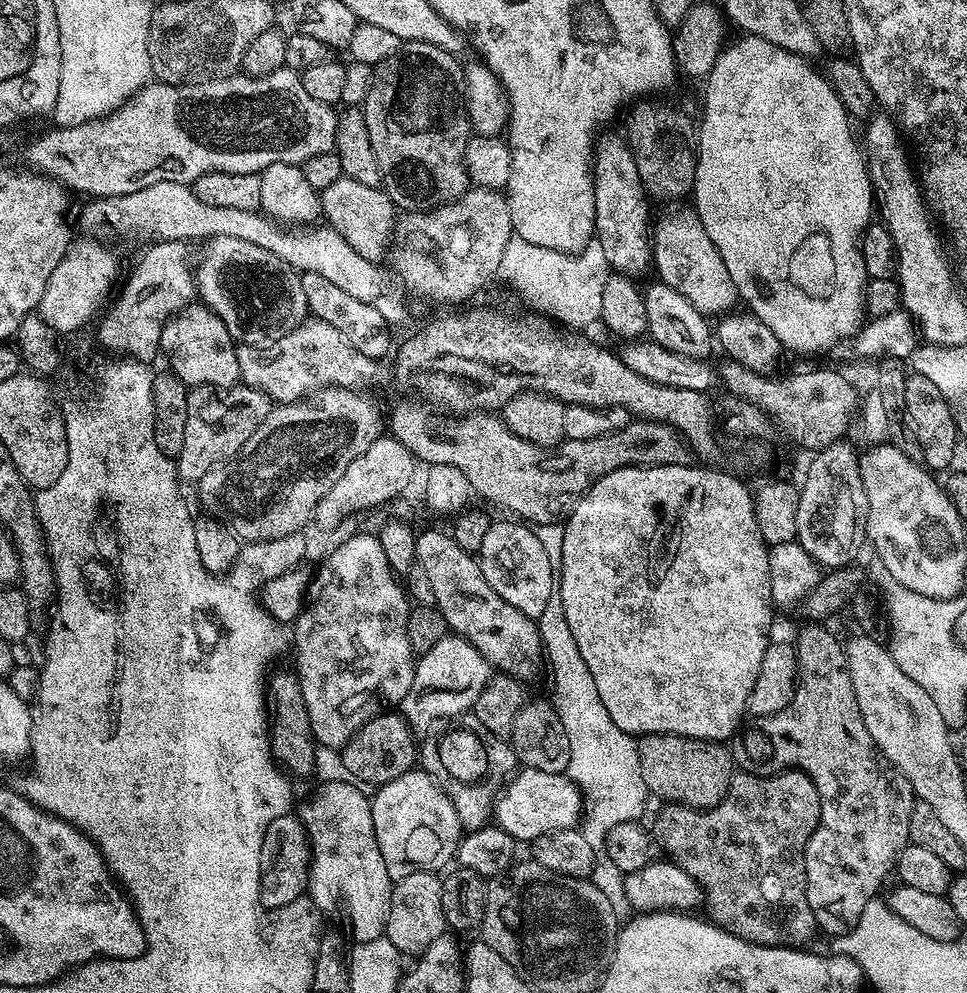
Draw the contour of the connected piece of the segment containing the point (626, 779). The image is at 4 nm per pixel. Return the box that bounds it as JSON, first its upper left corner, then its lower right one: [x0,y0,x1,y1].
[538,594,650,915]

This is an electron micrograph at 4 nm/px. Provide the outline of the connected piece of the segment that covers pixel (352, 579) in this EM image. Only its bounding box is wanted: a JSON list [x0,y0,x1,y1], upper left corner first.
[294,535,416,750]

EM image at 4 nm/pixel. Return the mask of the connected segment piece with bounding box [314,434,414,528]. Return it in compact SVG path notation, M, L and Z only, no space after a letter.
M388 434L381 435L370 446L370 450L358 454L350 466L346 466L342 478L330 486L330 494L318 502L314 524L320 528L336 528L347 516L352 516L355 512L364 512L367 508L376 508L379 504L388 504L399 492L404 492L408 488L408 483L412 480L412 464L414 457L408 451L408 447L403 439L391 440Z

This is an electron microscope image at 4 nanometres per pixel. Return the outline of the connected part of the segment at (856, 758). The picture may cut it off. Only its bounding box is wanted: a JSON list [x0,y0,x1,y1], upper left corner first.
[730,622,914,938]

